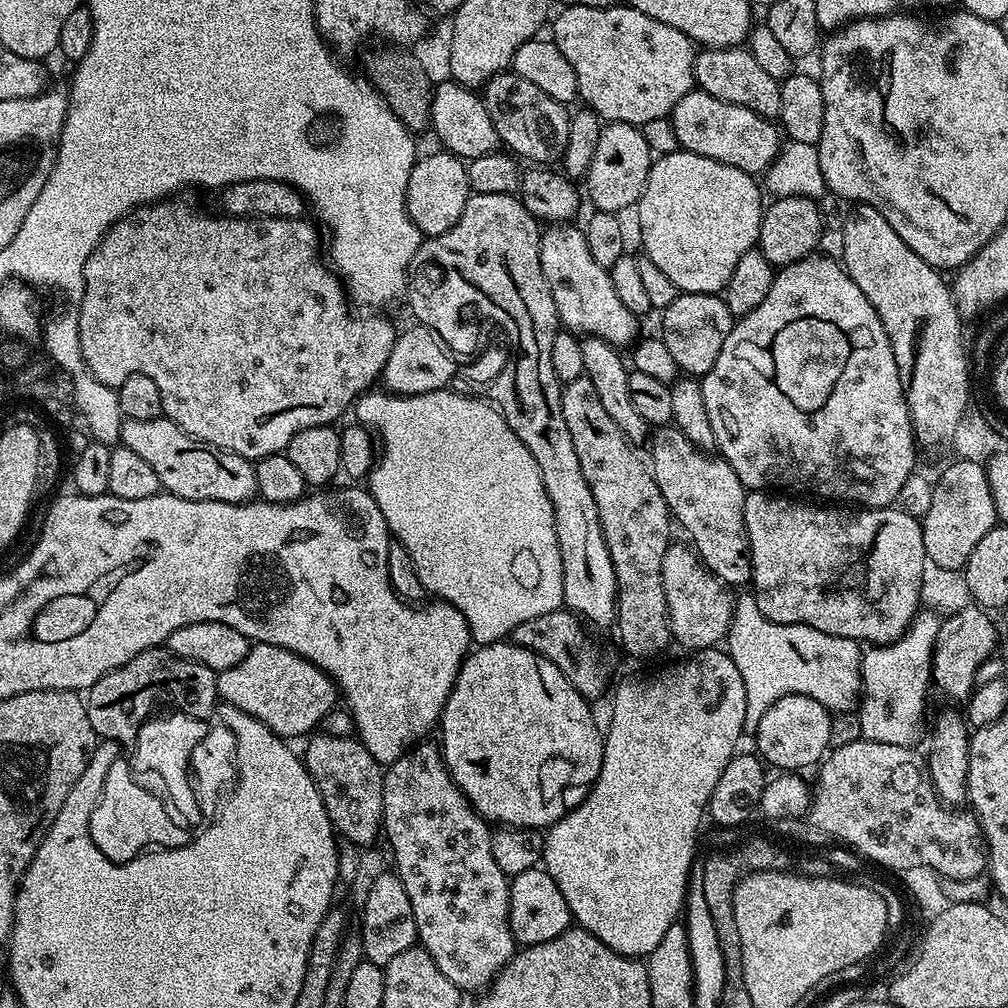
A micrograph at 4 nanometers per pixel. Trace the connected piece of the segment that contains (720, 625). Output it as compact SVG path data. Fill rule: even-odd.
M687 543L684 544L669 544L662 558L662 586L666 590L668 627L672 630L672 640L684 648L715 648L727 637L736 609L734 592L729 585L723 584L714 573L708 571L700 563L700 557L695 551Z

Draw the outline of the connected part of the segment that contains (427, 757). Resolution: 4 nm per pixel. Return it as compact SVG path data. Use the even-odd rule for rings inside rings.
M428 743L415 745L385 769L382 832L392 847L394 871L410 897L419 947L434 958L434 966L438 966L456 988L465 993L479 993L487 989L496 979L496 973L502 971L518 951L508 921L510 880L498 870L498 862L494 862L493 829L489 821L476 813L472 803L464 797L464 791L453 782L443 751L435 743Z

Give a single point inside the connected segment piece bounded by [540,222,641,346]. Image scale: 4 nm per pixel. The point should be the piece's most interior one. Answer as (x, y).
(586, 303)

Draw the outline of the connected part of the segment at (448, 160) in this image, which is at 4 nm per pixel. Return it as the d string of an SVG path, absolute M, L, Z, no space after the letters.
M439 151L421 155L410 170L410 182L406 182L406 210L424 238L446 234L462 218L470 195L467 163L453 152Z

